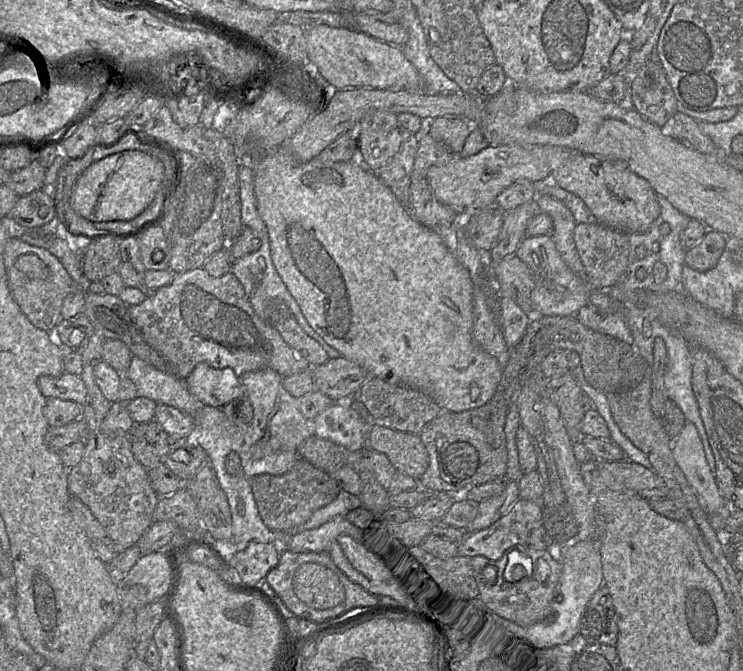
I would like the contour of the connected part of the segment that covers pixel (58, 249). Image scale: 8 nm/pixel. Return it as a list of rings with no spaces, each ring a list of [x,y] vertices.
[[[36,231],[24,232],[19,239],[35,247],[42,247],[57,257],[70,277],[79,286],[88,291],[90,281],[81,270],[81,256],[93,238],[89,235],[76,233],[74,239],[61,239],[53,236],[39,235]]]

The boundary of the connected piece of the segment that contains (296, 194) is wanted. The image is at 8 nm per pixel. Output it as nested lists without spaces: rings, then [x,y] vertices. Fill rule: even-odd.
[[[282,145],[266,154],[254,168],[254,192],[257,210],[265,222],[274,266],[291,295],[297,301],[310,326],[341,356],[362,366],[371,377],[390,384],[403,385],[428,395],[443,412],[462,412],[485,405],[499,387],[503,368],[498,360],[481,348],[473,338],[473,282],[470,274],[446,246],[443,238],[418,222],[392,190],[359,160],[328,162],[315,157],[306,163],[295,160]]]

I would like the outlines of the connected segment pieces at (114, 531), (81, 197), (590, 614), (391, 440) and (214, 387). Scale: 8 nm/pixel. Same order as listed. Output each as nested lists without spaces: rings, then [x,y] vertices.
[[[94,332],[81,355],[81,379],[87,390],[86,401],[82,406],[82,416],[87,423],[87,444],[80,463],[68,470],[68,488],[72,496],[91,510],[110,539],[113,551],[119,554],[135,545],[152,525],[152,517],[160,498],[150,485],[147,470],[135,460],[131,452],[129,433],[105,434],[100,429],[111,407],[94,376],[96,365],[102,361],[105,340],[101,334]]]
[[[139,150],[116,153],[92,163],[81,174],[73,188],[71,205],[91,221],[131,220],[153,201],[164,178],[164,166],[153,156]]]
[[[602,585],[586,605],[579,622],[579,634],[588,644],[616,646],[615,608],[605,586]]]
[[[372,424],[367,447],[387,456],[401,473],[419,481],[429,466],[429,454],[419,434]]]
[[[207,362],[197,364],[185,383],[202,405],[214,408],[224,407],[243,392],[241,378],[233,369],[216,368]]]

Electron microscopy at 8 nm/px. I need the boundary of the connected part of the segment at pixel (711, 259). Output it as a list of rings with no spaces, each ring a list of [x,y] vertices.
[[[708,229],[701,241],[686,250],[685,264],[699,272],[714,268],[726,249],[725,240],[723,234]]]

